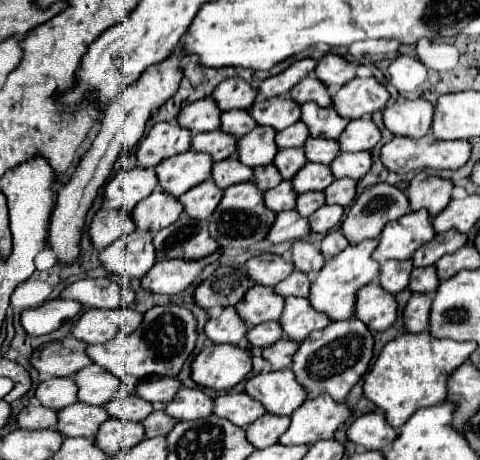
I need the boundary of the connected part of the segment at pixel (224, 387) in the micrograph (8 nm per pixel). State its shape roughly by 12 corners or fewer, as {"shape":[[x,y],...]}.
{"shape":[[209,345],[191,361],[191,379],[229,391],[251,371],[251,353]]}

